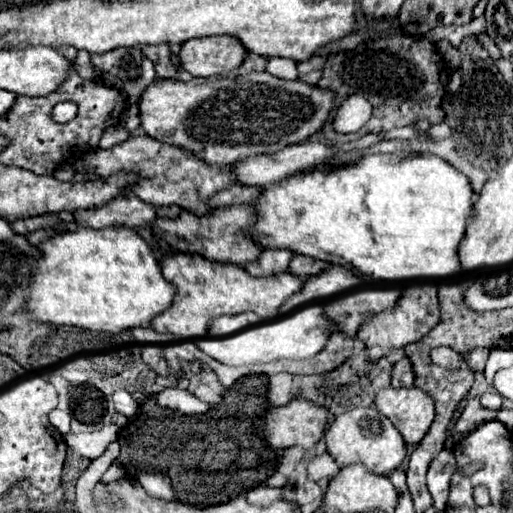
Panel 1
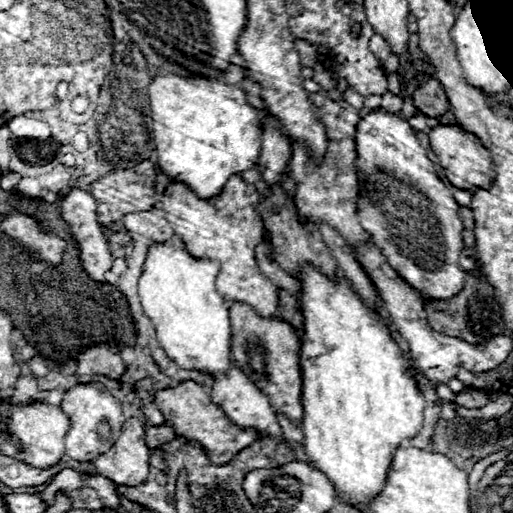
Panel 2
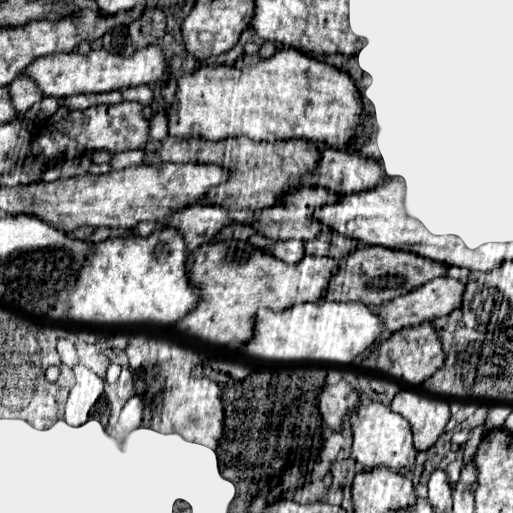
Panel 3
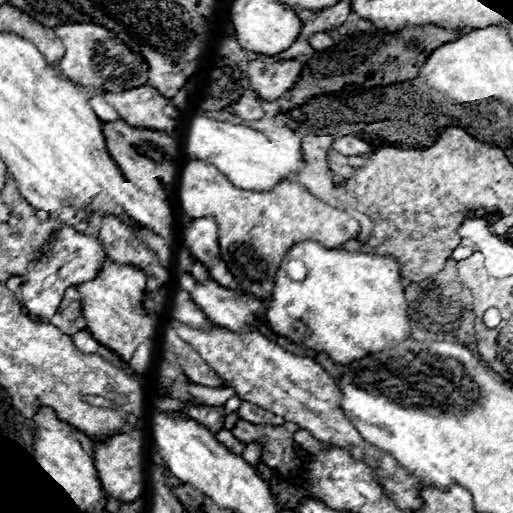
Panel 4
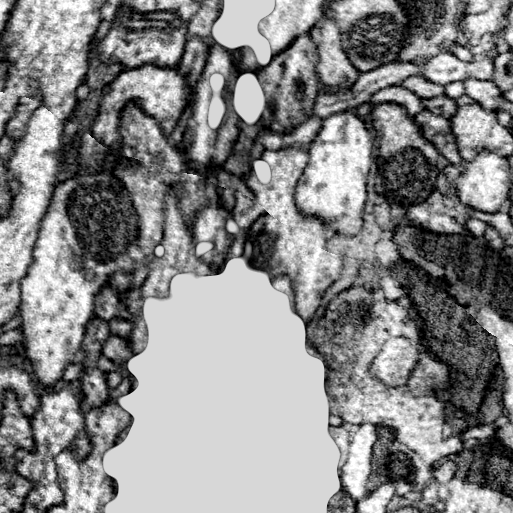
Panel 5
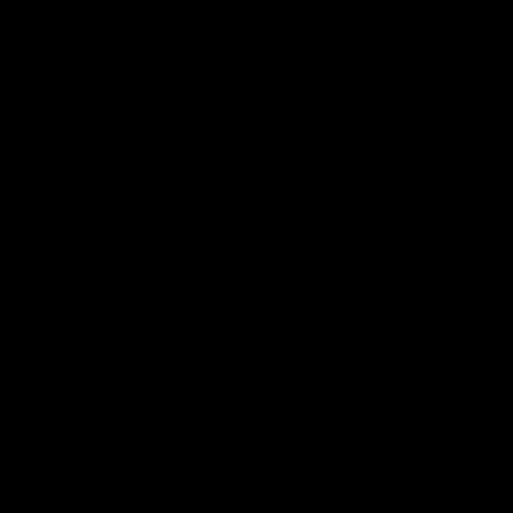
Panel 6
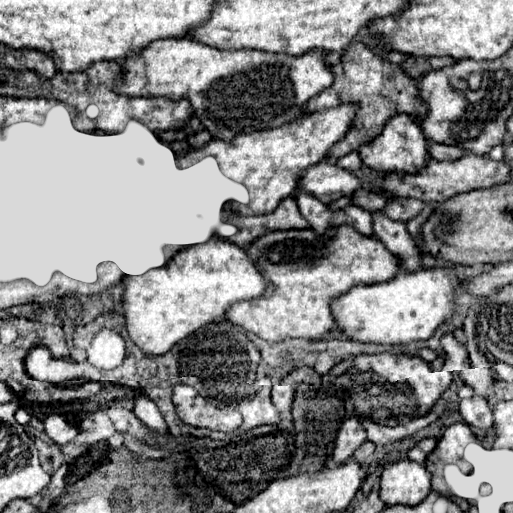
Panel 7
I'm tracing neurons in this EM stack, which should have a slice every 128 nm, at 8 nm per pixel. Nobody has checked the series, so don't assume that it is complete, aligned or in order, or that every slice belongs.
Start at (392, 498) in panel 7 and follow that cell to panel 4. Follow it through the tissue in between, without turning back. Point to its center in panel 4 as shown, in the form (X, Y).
(266, 25)

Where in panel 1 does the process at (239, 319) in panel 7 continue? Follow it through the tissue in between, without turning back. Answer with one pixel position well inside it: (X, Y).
(204, 290)

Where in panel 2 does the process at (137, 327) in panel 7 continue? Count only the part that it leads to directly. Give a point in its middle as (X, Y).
(205, 137)

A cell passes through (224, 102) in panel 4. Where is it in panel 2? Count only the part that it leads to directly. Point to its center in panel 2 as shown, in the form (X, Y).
(188, 410)

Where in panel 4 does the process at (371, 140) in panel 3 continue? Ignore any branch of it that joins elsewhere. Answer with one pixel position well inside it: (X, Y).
(50, 256)

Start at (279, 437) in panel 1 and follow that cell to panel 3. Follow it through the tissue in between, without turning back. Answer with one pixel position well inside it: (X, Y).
(336, 401)

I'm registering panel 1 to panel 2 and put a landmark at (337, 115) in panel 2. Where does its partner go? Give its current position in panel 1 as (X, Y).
(141, 147)

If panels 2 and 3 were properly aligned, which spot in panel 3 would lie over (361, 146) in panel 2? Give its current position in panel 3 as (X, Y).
(186, 133)

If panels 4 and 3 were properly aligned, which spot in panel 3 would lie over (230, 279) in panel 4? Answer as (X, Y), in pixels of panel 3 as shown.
(248, 236)

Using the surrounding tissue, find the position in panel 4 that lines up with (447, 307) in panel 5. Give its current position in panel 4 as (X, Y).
(356, 113)

